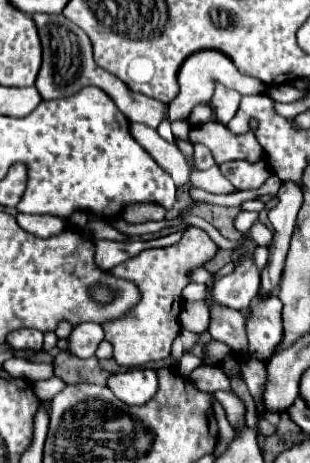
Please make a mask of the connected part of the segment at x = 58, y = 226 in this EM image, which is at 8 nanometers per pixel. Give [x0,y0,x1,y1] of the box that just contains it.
[17,215,67,239]

